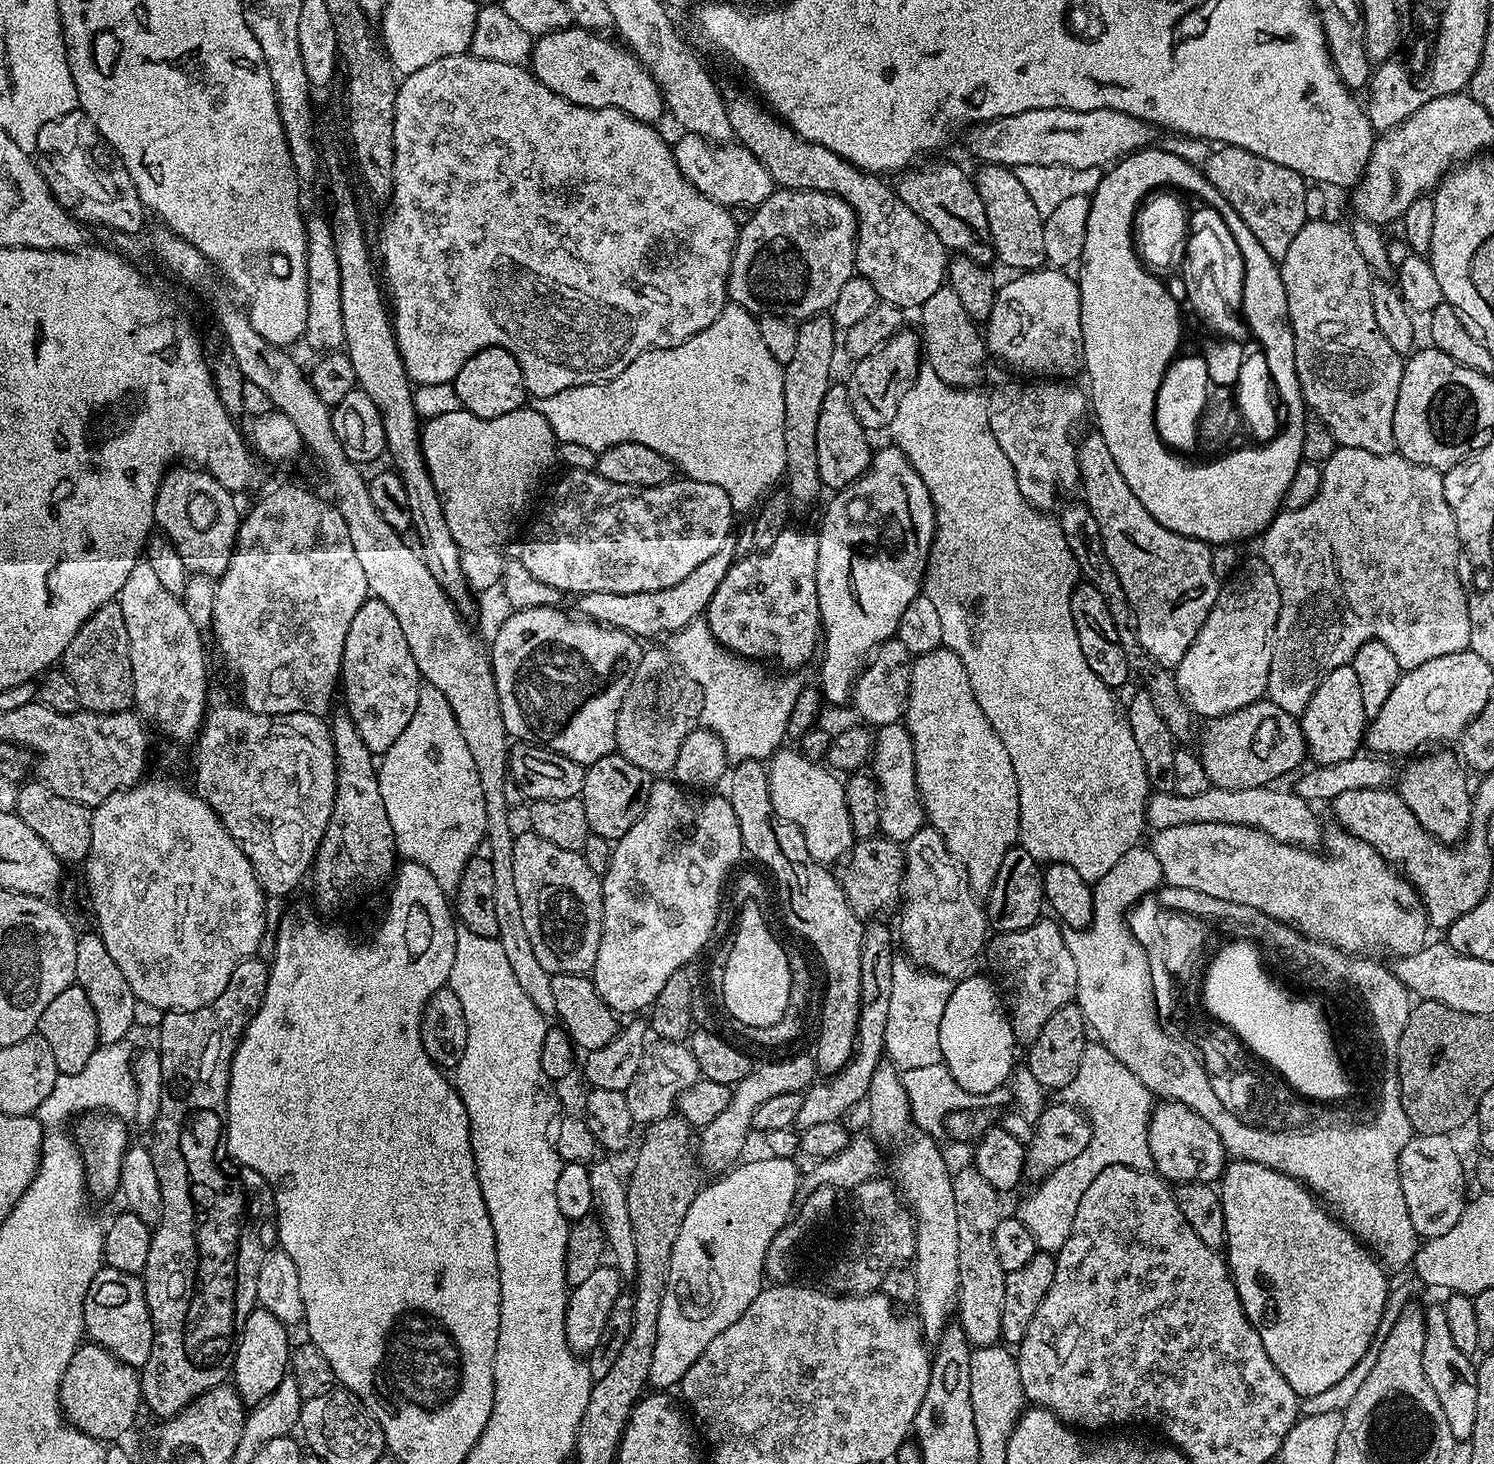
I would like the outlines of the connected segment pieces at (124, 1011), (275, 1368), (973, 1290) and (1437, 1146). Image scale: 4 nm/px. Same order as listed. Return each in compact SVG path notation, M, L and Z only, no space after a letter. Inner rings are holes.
M81 931L76 938L76 984L86 992L94 1014L97 1015L99 1043L116 1044L125 1039L129 1035L127 1032L134 1028L138 1001L134 990L130 990L130 982L126 982L122 970L118 970L114 958L110 958L110 950L106 950L106 942L102 942L99 931L91 931Z
M259 1306L252 1309L246 1318L240 1338L236 1342L236 1361L232 1364L234 1387L245 1405L255 1406L278 1390L278 1382L290 1372L289 1329L270 1310Z
M968 1166L960 1173L957 1171L952 1177L952 1185L954 1202L958 1206L958 1323L973 1346L985 1348L1000 1340L1002 1302L1006 1298L1006 1273L998 1262L992 1237L1002 1215L1002 1196L974 1166Z
M1416 1134L1410 1142L1406 1142L1406 1146L1402 1146L1402 1194L1406 1197L1406 1210L1410 1210L1410 1222L1416 1235L1424 1240L1447 1234L1464 1213L1464 1164L1450 1141L1448 1136Z

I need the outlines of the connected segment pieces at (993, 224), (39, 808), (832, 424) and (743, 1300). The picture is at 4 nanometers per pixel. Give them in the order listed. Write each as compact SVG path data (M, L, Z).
M984 164L981 169L980 173L975 173L974 183L986 206L986 222L990 226L995 259L1000 259L1008 268L1020 268L1016 270L1039 270L1045 267L1045 217L1038 214L1038 206L1034 206L1019 175L1013 169L998 164Z
M24 782L19 785L20 793L16 803L16 815L54 850L54 854L61 862L67 862L69 865L79 865L87 860L90 850L90 822L92 814L87 804L79 804L70 798L62 798L62 794L54 794L39 782Z
M831 383L822 400L818 417L818 474L825 489L839 490L864 475L872 462L873 445L868 445L869 433L852 413L848 389L843 384Z
M769 1155L767 1159L752 1160L749 1164L744 1164L745 1162L737 1163L731 1170L725 1171L719 1178L713 1179L716 1180L713 1184L705 1183L694 1198L694 1202L690 1202L690 1210L686 1214L686 1218L682 1218L682 1230L678 1230L678 1239L674 1242L674 1254L670 1254L668 1285L664 1291L662 1306L658 1314L658 1338L654 1342L654 1362L650 1362L650 1374L648 1375L648 1384L651 1387L656 1387L653 1389L675 1389L679 1385L680 1379L686 1374L686 1370L690 1370L690 1366L694 1366L694 1362L698 1362L698 1358L702 1358L702 1350L706 1350L706 1346L710 1346L710 1342L714 1342L714 1338L718 1338L718 1334L722 1334L722 1330L734 1326L734 1322L738 1322L738 1318L742 1318L742 1314L746 1314L746 1306L750 1306L750 1302L754 1302L754 1298L758 1298L758 1294L766 1286L766 1273L764 1270L766 1254L770 1250L770 1242L774 1242L774 1238L781 1228L789 1223L791 1216L788 1215L792 1212L792 1203L798 1200L797 1188L801 1178L801 1173L796 1172L794 1166L796 1164L791 1159L784 1159L774 1155Z

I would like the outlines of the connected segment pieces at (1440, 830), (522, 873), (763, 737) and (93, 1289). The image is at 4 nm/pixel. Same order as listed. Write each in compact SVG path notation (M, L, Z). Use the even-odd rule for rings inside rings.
M1442 748L1422 760L1409 761L1398 783L1398 791L1424 830L1441 843L1456 844L1467 835L1471 827L1473 793L1470 784L1468 788L1465 769L1459 757L1448 750Z
M524 830L521 836L519 833L514 839L514 886L518 890L518 903L522 906L522 923L526 926L526 938L530 938L530 947L538 957L542 970L552 973L553 976L558 974L583 976L591 973L592 968L596 965L598 946L602 942L604 933L604 886L601 877L586 864L586 858L581 856L581 853L562 850L562 846L554 846L554 842L546 842L546 838L542 838L537 832Z
M703 619L695 620L682 630L671 633L666 640L666 651L683 672L690 674L690 678L698 682L704 695L704 709L700 715L703 727L712 731L724 743L725 754L729 761L767 761L772 753L785 743L784 736L789 735L788 719L794 710L794 702L802 691L802 684L792 677L795 675L767 676L760 669L763 667L759 663L743 656L737 656L736 653L729 652L728 649L722 647Z
M101 1267L99 1274L90 1282L84 1299L84 1331L91 1343L102 1346L114 1358L126 1362L134 1369L144 1367L146 1358L150 1358L150 1350L154 1346L155 1330L152 1328L152 1315L146 1302L143 1279L137 1273Z

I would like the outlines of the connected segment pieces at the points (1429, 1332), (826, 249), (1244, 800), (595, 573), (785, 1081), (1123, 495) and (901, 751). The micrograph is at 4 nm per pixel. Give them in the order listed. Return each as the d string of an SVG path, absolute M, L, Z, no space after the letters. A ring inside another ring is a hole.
M1429 1307L1425 1311L1424 1321L1426 1346L1422 1350L1422 1366L1426 1370L1426 1378L1430 1378L1430 1386L1434 1386L1434 1394L1438 1394L1442 1410L1446 1410L1446 1422L1450 1422L1454 1438L1457 1442L1471 1441L1474 1434L1474 1418L1478 1418L1477 1365L1466 1354L1462 1354L1462 1350L1458 1350L1458 1345L1454 1343L1454 1338L1450 1335L1450 1326L1446 1323L1444 1307Z
M780 188L770 194L761 204L755 205L752 217L748 221L743 221L736 237L736 253L732 255L730 262L730 274L728 275L728 298L731 303L745 308L747 312L759 318L762 316L783 316L784 319L793 322L801 322L814 319L831 313L832 307L838 299L838 294L842 291L842 286L846 285L848 279L854 275L856 266L856 215L841 196L832 196L829 192L803 192L793 188Z
M1280 786L1251 788L1250 790L1226 790L1209 787L1202 794L1180 797L1177 792L1153 791L1144 811L1149 829L1159 830L1170 826L1190 826L1198 822L1222 822L1262 830L1270 838L1283 844L1295 844L1298 848L1312 850L1321 843L1320 820L1309 801L1295 791L1283 792Z
M568 470L563 474L565 476L557 482L548 505L533 522L520 548L518 559L520 566L525 567L538 582L544 582L565 594L638 594L678 586L682 578L702 566L702 562L711 558L722 546L722 542L726 542L726 536L734 532L732 503L722 486L710 486L710 482L687 478L673 478L667 484L631 488L610 482L594 470Z
M811 1055L796 1056L793 1060L776 1060L773 1064L757 1063L742 1082L738 1082L732 1089L730 1106L710 1122L698 1136L698 1159L705 1169L708 1168L712 1174L720 1174L731 1169L741 1159L744 1147L748 1144L748 1132L753 1131L752 1119L754 1110L762 1106L770 1098L777 1094L787 1092L804 1092L817 1079L818 1069L815 1059Z
M1092 434L1079 441L1076 449L1076 461L1080 467L1079 487L1084 487L1083 503L1092 512L1094 522L1098 522L1098 530L1102 534L1104 552L1110 558L1114 570L1124 587L1126 598L1132 604L1132 611L1138 622L1138 638L1140 644L1161 664L1163 668L1175 669L1182 662L1191 644L1195 640L1200 627L1206 622L1208 611L1215 604L1218 581L1211 569L1213 549L1202 540L1192 540L1186 534L1166 530L1148 513L1146 506L1134 498L1134 490L1130 490L1129 480L1122 478L1122 470L1118 470L1114 457L1110 455L1110 446L1098 434Z
M903 723L882 724L875 729L870 772L876 787L880 789L880 828L883 835L888 838L895 837L895 832L904 824L899 839L907 842L914 838L914 834L918 834L918 830L925 823L926 817L920 803L920 791L916 786L912 739Z

